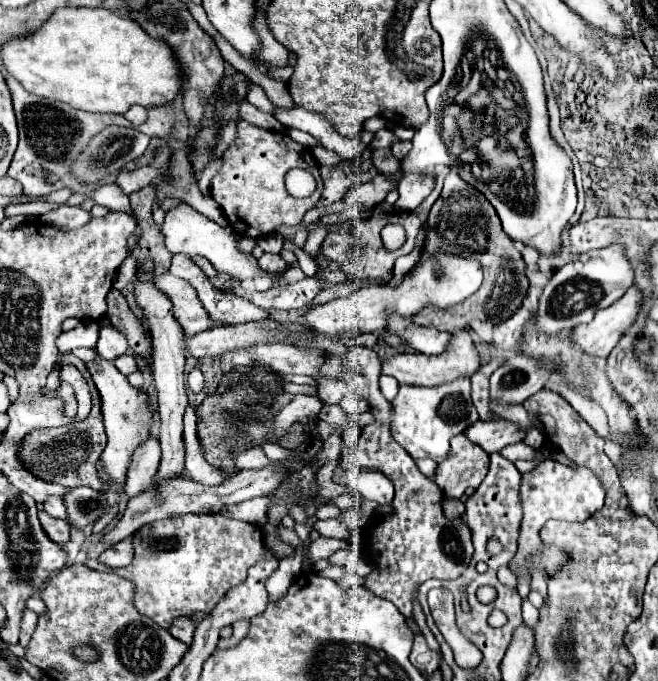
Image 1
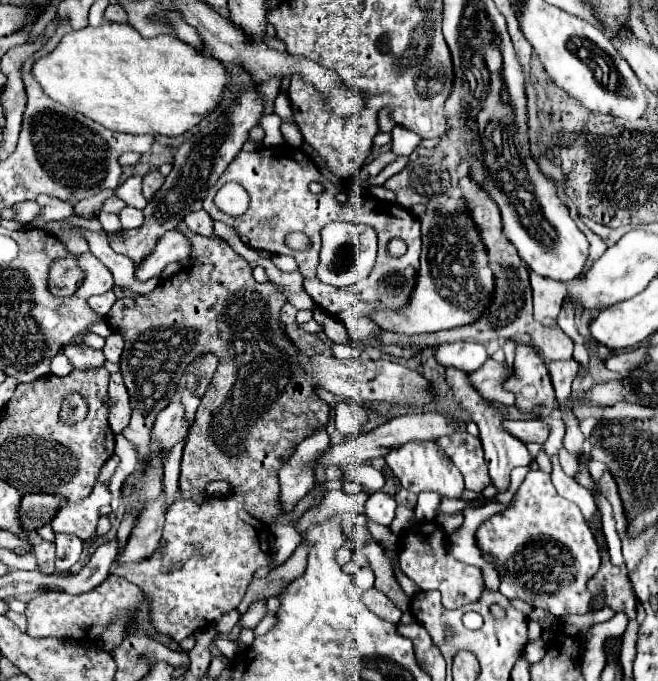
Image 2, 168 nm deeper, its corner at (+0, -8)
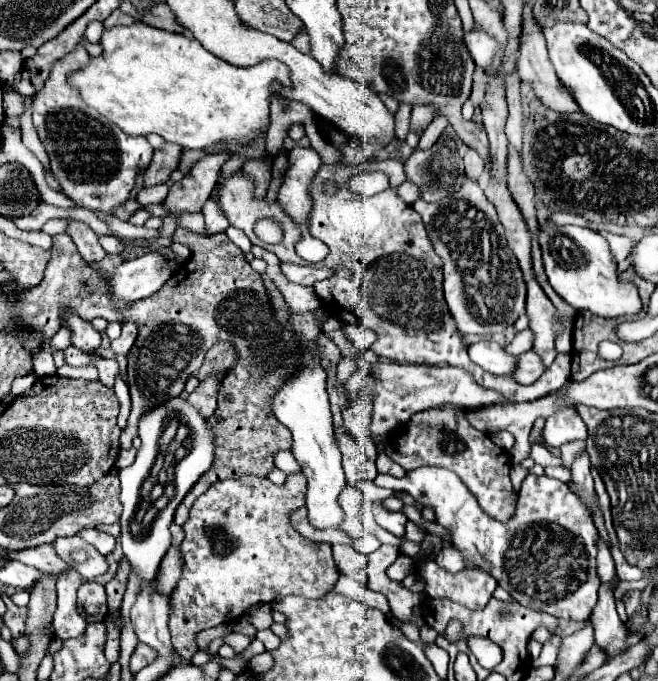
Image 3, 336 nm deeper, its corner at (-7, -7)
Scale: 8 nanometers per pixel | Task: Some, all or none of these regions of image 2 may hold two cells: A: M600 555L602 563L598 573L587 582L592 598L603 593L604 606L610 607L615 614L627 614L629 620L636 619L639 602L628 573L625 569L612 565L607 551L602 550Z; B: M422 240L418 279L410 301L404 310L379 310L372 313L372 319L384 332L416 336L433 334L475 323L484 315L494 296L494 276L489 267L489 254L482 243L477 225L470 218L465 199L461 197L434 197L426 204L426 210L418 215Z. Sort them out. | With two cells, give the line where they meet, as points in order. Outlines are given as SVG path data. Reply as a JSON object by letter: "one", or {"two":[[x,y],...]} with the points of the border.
{"A":"one","B":"one"}

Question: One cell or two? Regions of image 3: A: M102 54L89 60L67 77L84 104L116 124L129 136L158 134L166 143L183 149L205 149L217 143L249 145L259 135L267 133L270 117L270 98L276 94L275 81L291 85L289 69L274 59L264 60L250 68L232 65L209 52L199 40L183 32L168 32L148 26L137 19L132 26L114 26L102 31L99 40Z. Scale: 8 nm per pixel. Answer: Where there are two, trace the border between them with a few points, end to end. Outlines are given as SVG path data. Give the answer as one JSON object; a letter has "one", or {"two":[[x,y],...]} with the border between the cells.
{"A":"one"}

